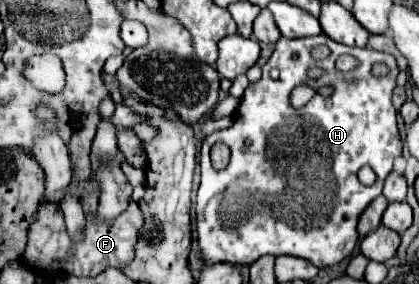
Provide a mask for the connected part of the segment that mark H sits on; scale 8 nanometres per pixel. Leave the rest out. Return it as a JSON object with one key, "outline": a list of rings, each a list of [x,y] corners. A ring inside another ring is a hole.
{"outline":[[[324,34],[314,36],[314,38],[298,38],[298,40],[280,38],[276,42],[274,54],[262,66],[262,78],[246,88],[242,102],[234,114],[234,124],[226,130],[218,130],[218,132],[206,136],[202,142],[202,150],[200,150],[202,182],[200,182],[198,200],[196,200],[196,220],[198,220],[196,226],[198,226],[198,246],[200,246],[202,264],[204,266],[214,266],[214,264],[222,264],[222,262],[250,264],[264,254],[300,256],[300,258],[310,260],[318,268],[332,266],[332,264],[338,264],[340,260],[344,260],[358,242],[356,224],[358,224],[360,212],[366,208],[366,204],[370,204],[370,200],[374,200],[382,192],[384,178],[392,170],[394,158],[402,154],[402,142],[400,142],[398,124],[396,124],[396,108],[392,106],[392,100],[390,100],[392,90],[396,88],[396,76],[398,76],[398,66],[396,66],[394,56],[372,50],[372,48],[344,46],[344,44],[330,40]],[[318,44],[326,44],[332,50],[332,54],[320,62],[312,60],[312,56],[310,56],[310,50]],[[340,54],[352,54],[354,58],[358,58],[360,60],[358,70],[340,74],[334,68],[334,62]],[[376,62],[384,62],[388,66],[386,76],[376,76],[372,72],[372,66]],[[272,68],[280,70],[278,80],[270,78]],[[310,68],[320,68],[320,70],[324,70],[324,74],[318,80],[314,80],[308,76]],[[298,84],[306,84],[314,90],[318,90],[320,86],[332,84],[334,94],[330,98],[322,98],[320,94],[316,94],[304,108],[294,110],[290,106],[288,98],[290,98],[292,88],[296,88]],[[246,138],[252,140],[250,146],[246,146],[246,142],[244,142]],[[216,140],[226,142],[232,150],[230,164],[224,170],[216,170],[210,162],[210,148]],[[296,146],[304,146],[306,150],[312,150],[312,152],[322,152],[322,162],[332,162],[332,182],[328,182],[328,184],[324,182],[322,188],[318,184],[318,208],[306,208],[306,212],[292,206],[292,204],[296,204],[296,200],[292,202],[292,198],[288,198],[288,200],[284,198],[284,192],[288,188],[288,178],[280,176],[274,166],[278,162],[280,150],[294,152],[292,148],[296,148]],[[364,164],[368,164],[376,172],[376,182],[372,186],[360,184],[360,180],[356,176],[356,172]]]}

